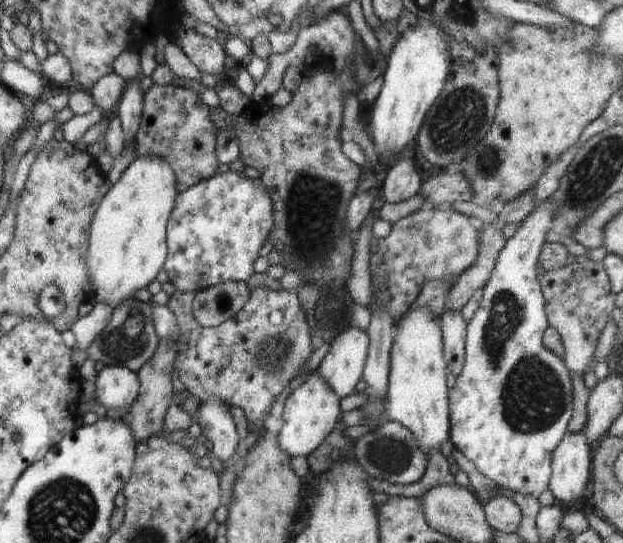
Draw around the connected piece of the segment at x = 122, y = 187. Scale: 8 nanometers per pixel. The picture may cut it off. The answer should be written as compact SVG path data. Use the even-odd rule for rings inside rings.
M137 156L103 196L89 227L89 250L85 266L89 270L94 300L117 307L137 290L162 278L167 255L166 226L177 198L176 178L171 166L157 156Z

